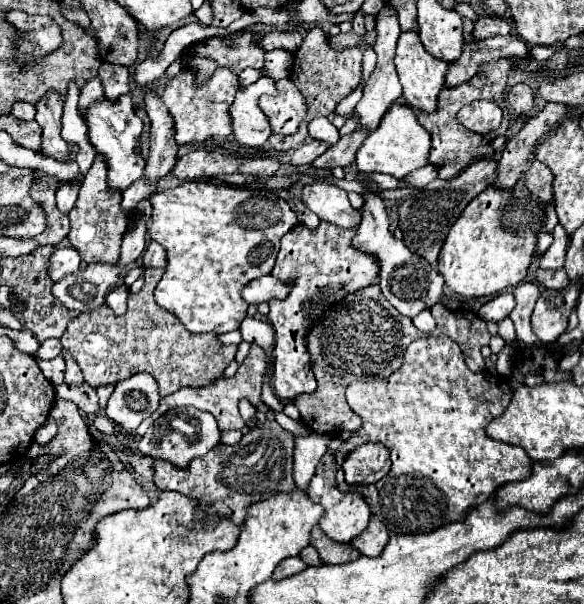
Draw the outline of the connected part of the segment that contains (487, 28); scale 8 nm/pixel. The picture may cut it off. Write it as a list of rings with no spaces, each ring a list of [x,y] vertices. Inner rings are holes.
[[[479,17],[473,29],[473,35],[477,39],[489,39],[489,37],[497,37],[497,35],[509,35],[511,27],[505,19],[499,17]]]

